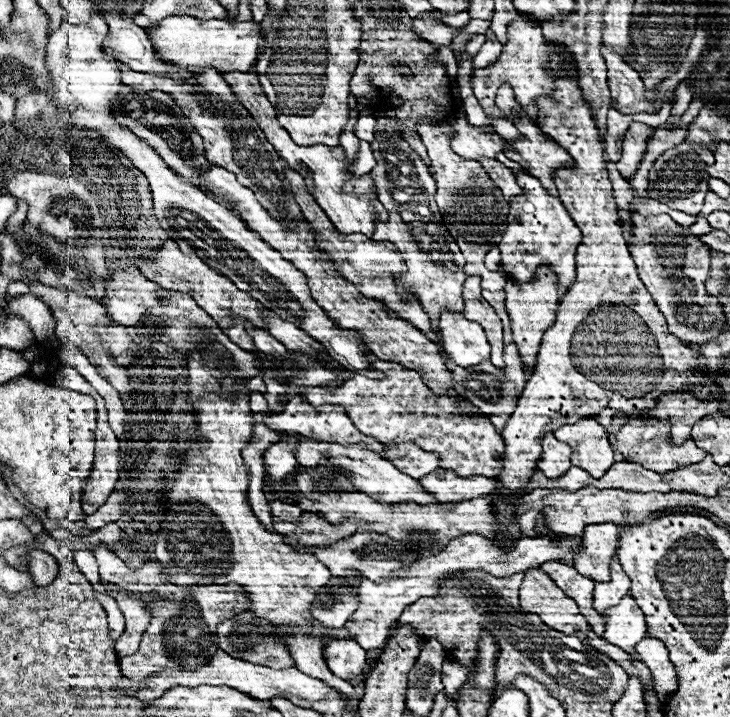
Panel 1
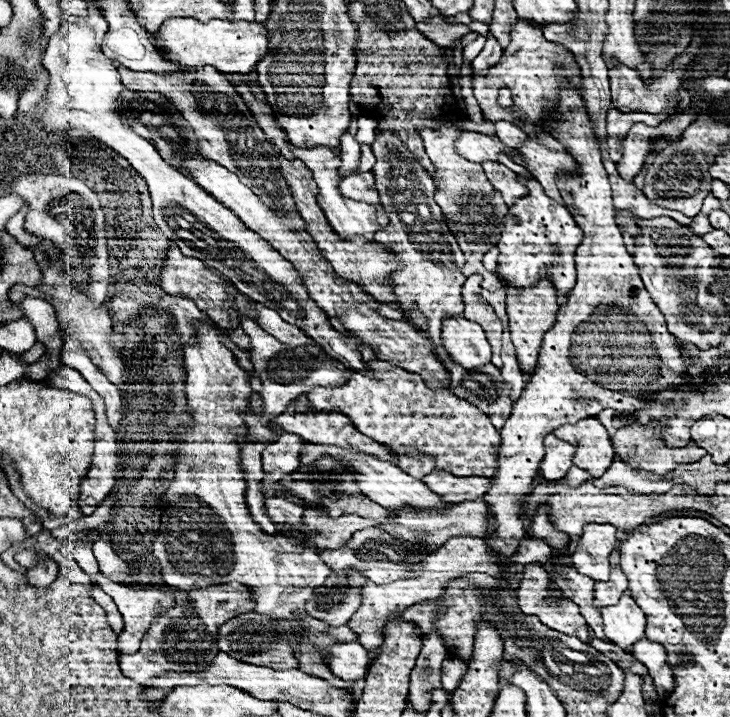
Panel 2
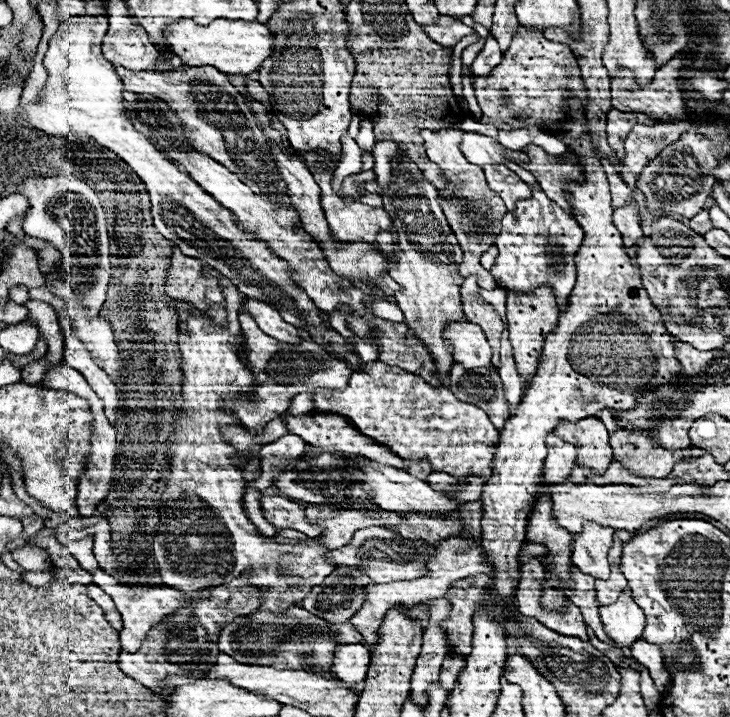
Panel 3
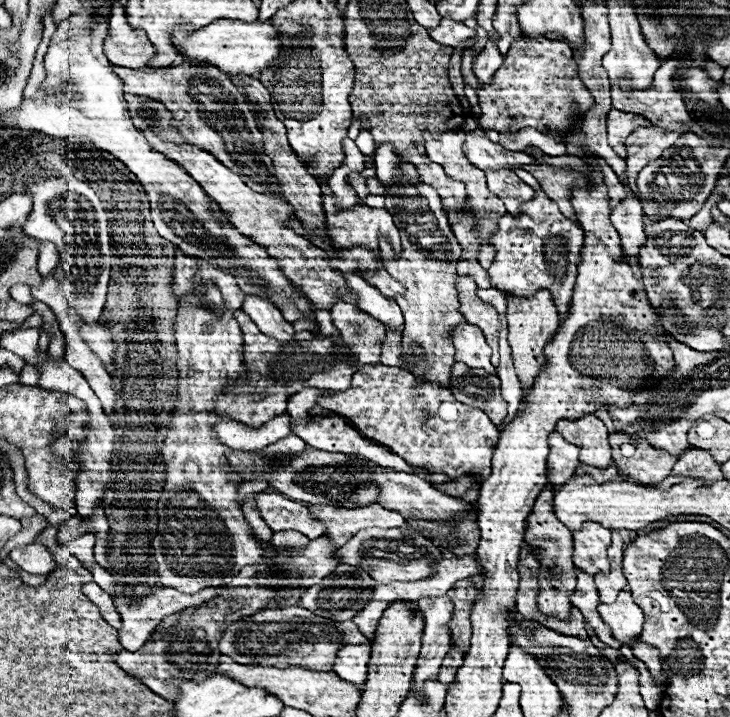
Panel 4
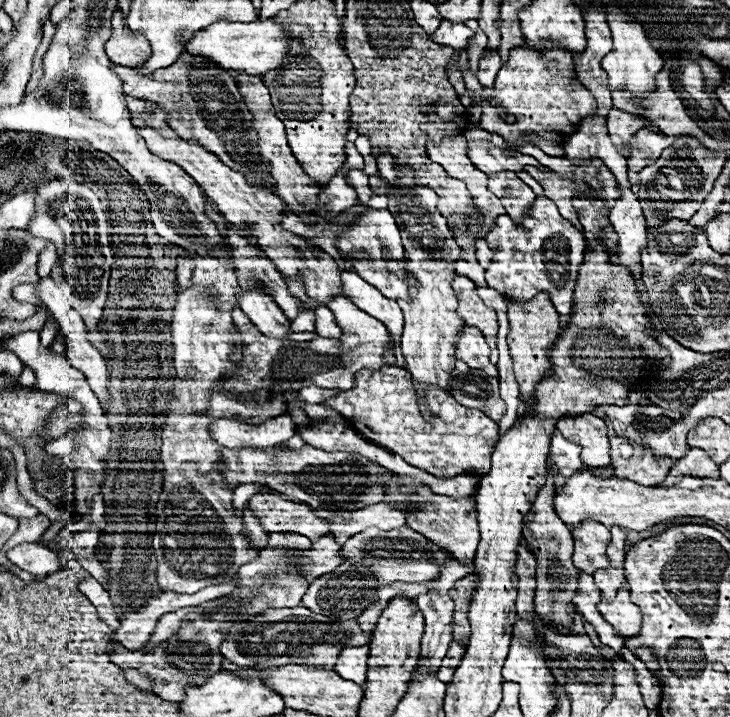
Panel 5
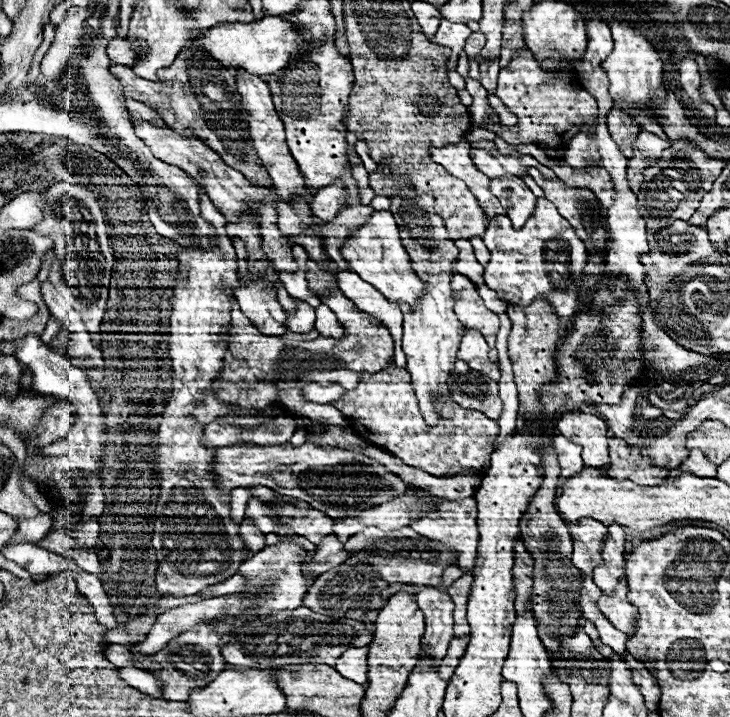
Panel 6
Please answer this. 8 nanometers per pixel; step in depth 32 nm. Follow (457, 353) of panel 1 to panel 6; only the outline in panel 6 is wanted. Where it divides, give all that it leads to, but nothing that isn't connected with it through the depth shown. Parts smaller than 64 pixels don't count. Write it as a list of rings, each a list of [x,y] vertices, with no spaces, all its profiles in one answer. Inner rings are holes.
[[[466,330],[466,334],[462,336],[462,342],[460,342],[458,358],[464,360],[472,370],[482,372],[484,376],[492,378],[494,382],[500,380],[500,366],[498,366],[498,362],[492,362],[488,358],[488,344],[480,332]]]

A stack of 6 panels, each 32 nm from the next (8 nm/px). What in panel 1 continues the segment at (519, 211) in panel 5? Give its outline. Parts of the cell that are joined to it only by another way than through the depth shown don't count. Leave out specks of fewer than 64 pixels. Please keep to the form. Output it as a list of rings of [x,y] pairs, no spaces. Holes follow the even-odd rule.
[[[486,160],[486,162],[482,162],[482,166],[486,168],[490,180],[496,184],[496,188],[502,190],[506,202],[510,202],[512,196],[518,196],[518,194],[524,192],[524,190],[518,186],[518,182],[516,182],[514,172],[512,172],[510,168],[506,168],[502,162],[498,162],[498,160]]]

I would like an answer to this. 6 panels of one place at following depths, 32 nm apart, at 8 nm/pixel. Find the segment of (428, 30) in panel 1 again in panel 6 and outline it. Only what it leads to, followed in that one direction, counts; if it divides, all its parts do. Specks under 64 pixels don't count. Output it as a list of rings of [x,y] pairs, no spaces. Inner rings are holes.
[[[442,20],[436,36],[432,38],[432,42],[436,42],[438,46],[444,46],[444,48],[450,48],[452,54],[448,56],[446,60],[446,66],[452,70],[456,68],[456,62],[458,62],[458,54],[460,50],[464,48],[464,42],[466,38],[472,34],[472,30],[466,26],[466,24],[460,24],[460,22],[450,22],[450,20]]]

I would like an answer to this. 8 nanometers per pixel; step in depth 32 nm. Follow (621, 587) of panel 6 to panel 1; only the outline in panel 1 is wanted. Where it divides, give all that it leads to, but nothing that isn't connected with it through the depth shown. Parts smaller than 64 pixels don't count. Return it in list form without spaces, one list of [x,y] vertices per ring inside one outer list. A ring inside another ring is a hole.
[[[624,596],[620,600],[620,604],[606,608],[604,616],[606,616],[604,638],[610,644],[620,646],[630,656],[634,656],[634,644],[638,644],[638,640],[646,638],[644,614],[638,608],[638,604],[634,602],[634,598]]]

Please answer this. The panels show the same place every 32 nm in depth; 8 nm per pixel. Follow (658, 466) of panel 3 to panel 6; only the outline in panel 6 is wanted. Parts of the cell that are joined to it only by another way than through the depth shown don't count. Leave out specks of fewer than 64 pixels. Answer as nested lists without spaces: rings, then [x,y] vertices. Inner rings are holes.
[[[618,438],[608,440],[610,448],[610,464],[606,466],[606,474],[614,480],[634,480],[636,484],[658,484],[662,476],[668,476],[666,468],[654,468],[648,460],[642,460],[638,448],[630,448],[622,444]]]

